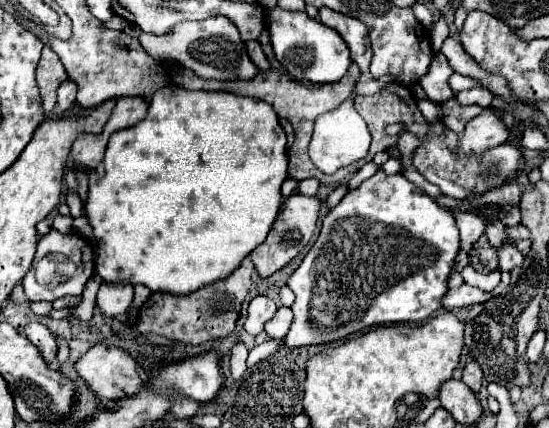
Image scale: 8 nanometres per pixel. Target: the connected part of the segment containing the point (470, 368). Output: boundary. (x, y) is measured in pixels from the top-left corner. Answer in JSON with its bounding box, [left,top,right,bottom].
[462,359,482,393]

